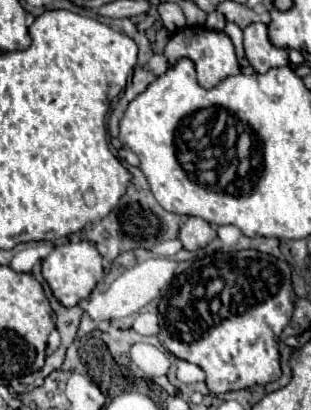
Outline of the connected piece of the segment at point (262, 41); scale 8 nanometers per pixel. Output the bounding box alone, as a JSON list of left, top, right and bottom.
[244,22,288,74]

